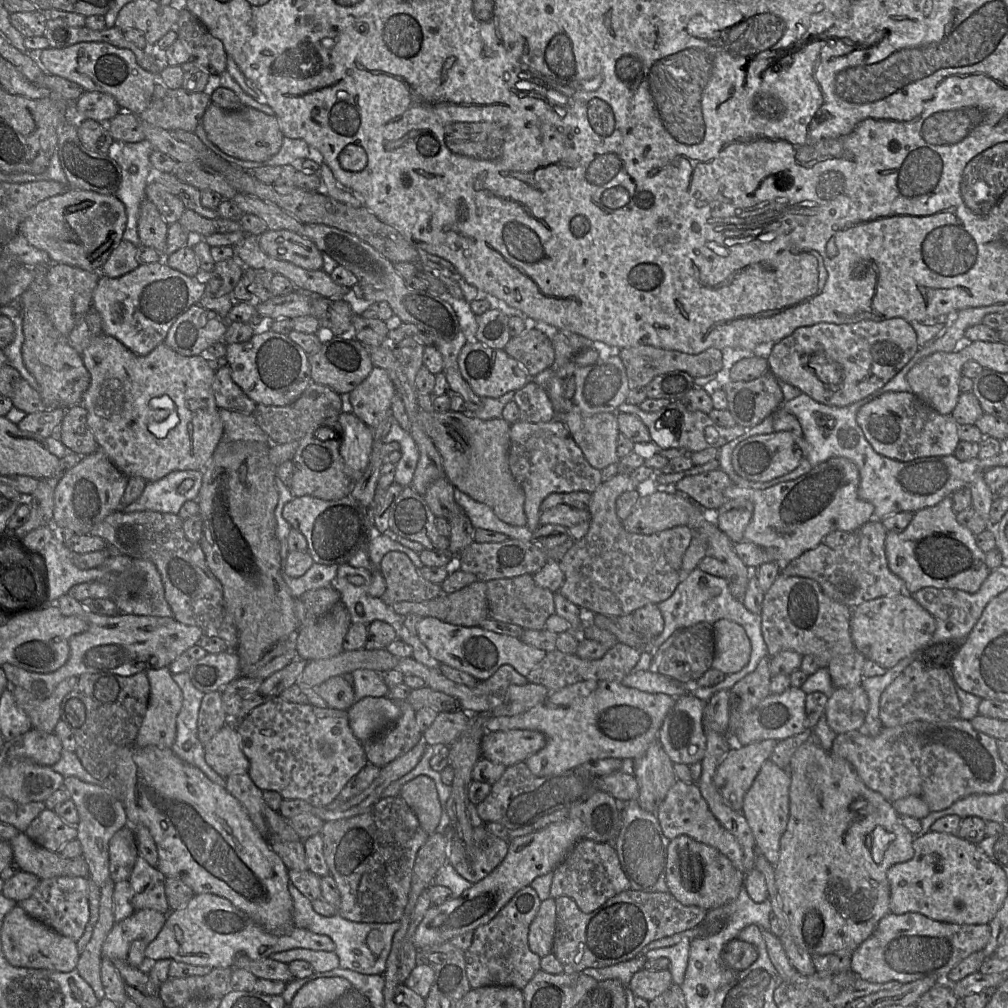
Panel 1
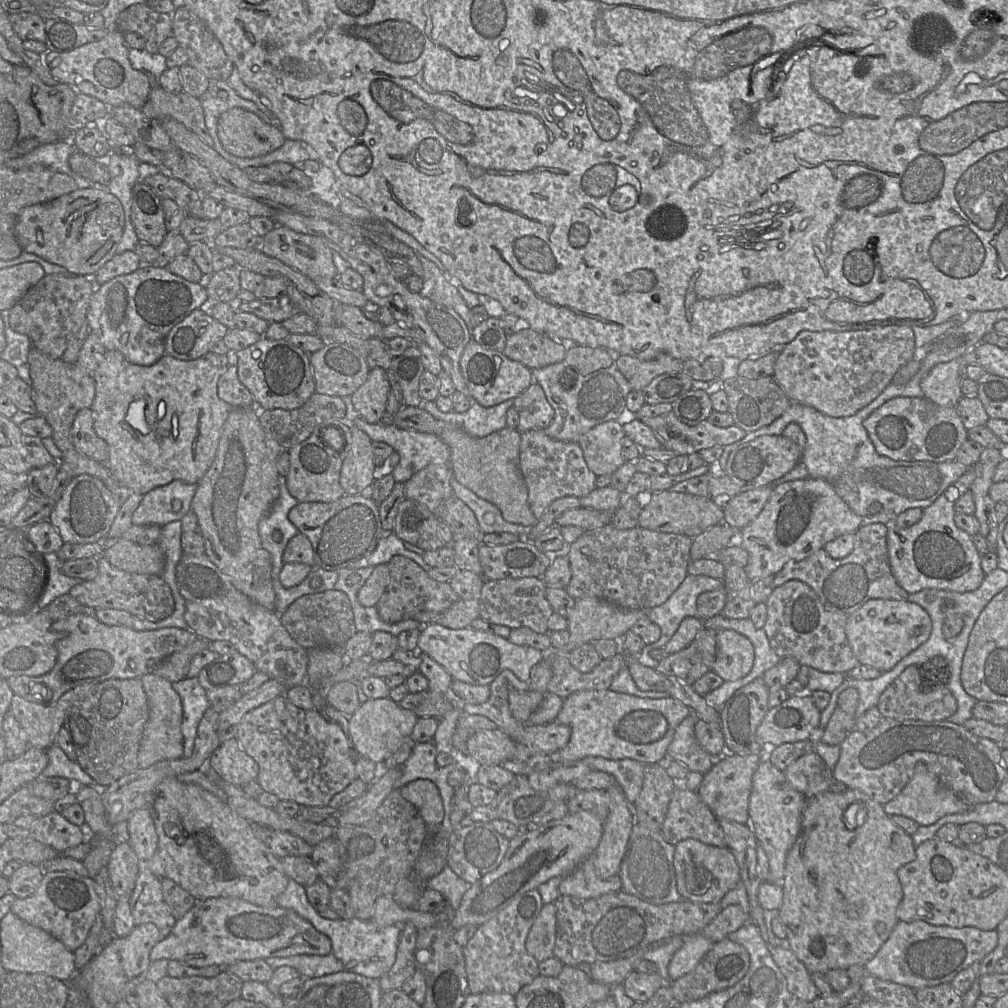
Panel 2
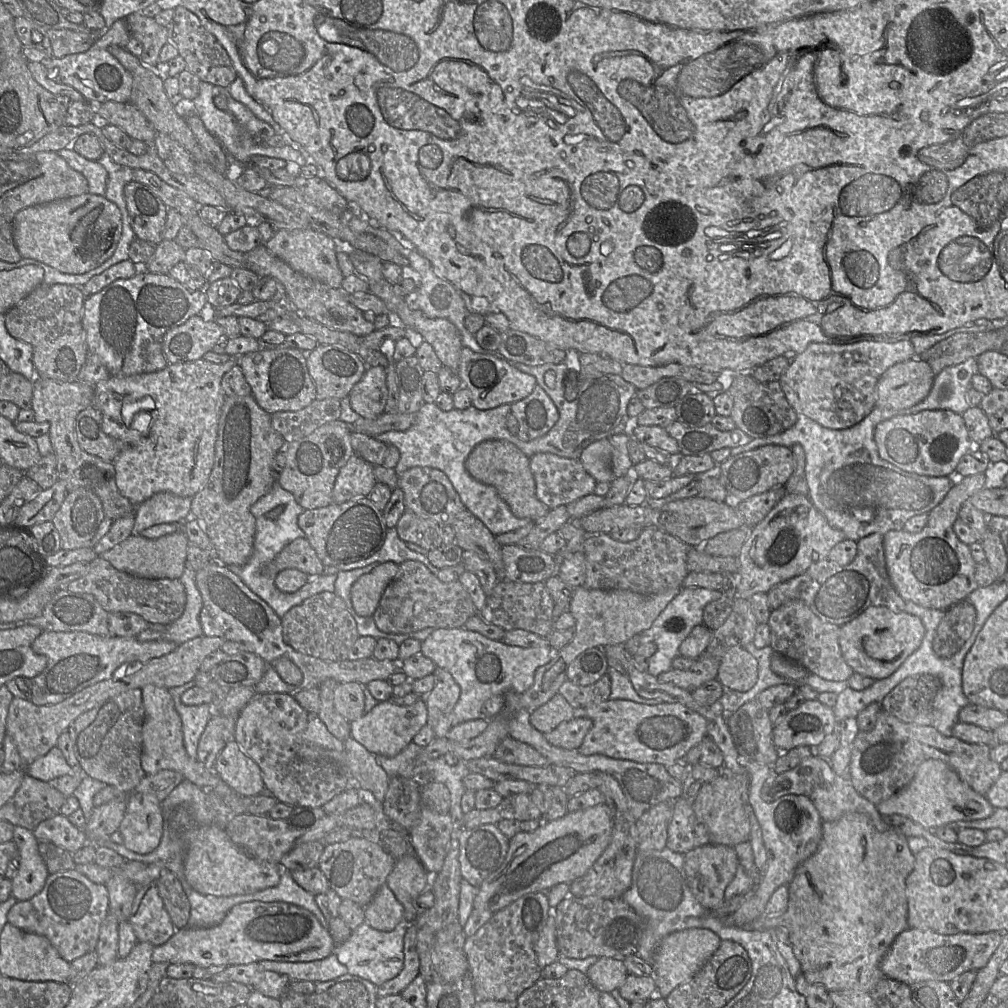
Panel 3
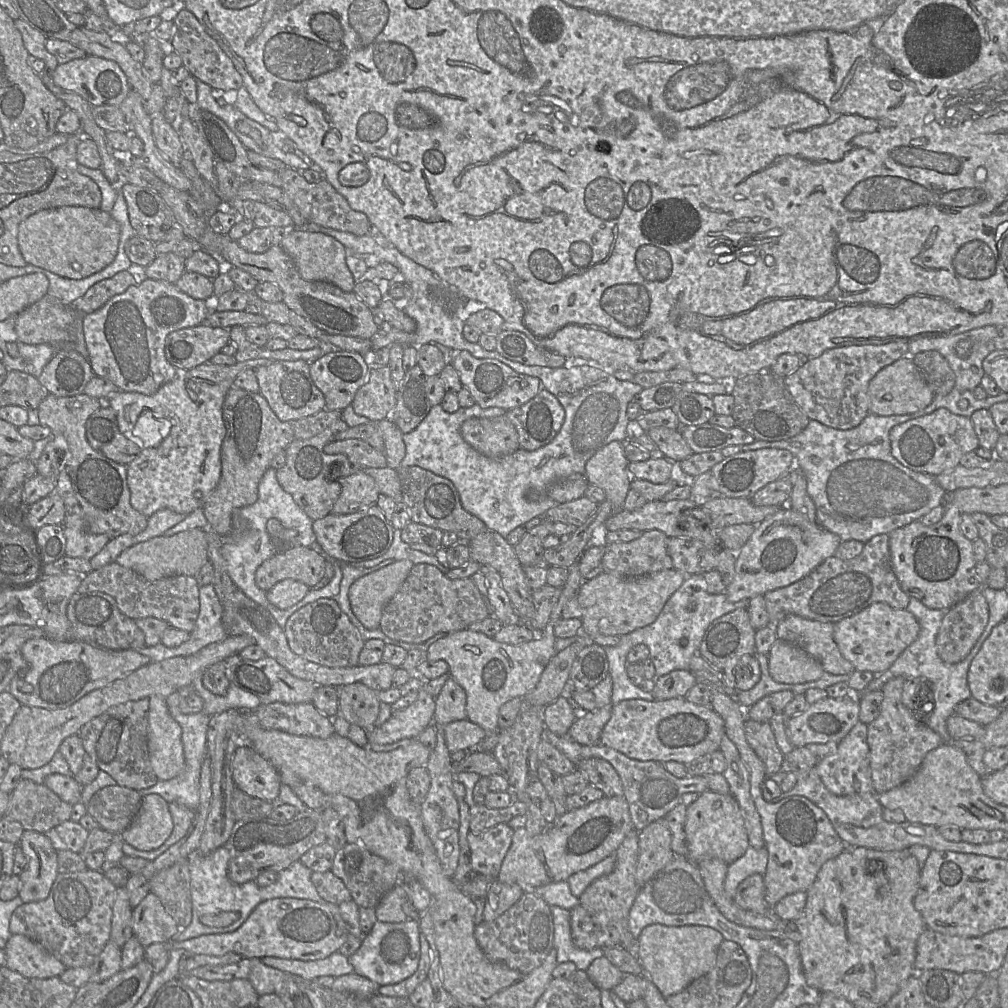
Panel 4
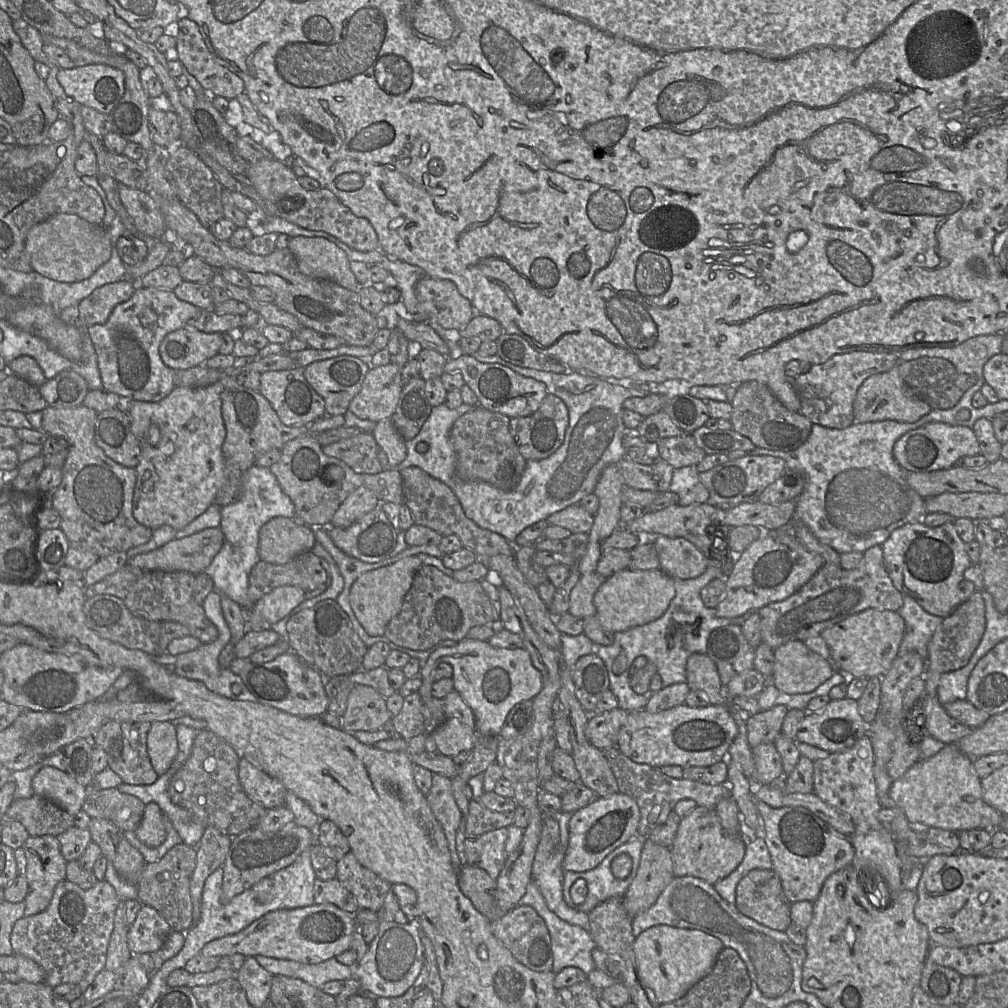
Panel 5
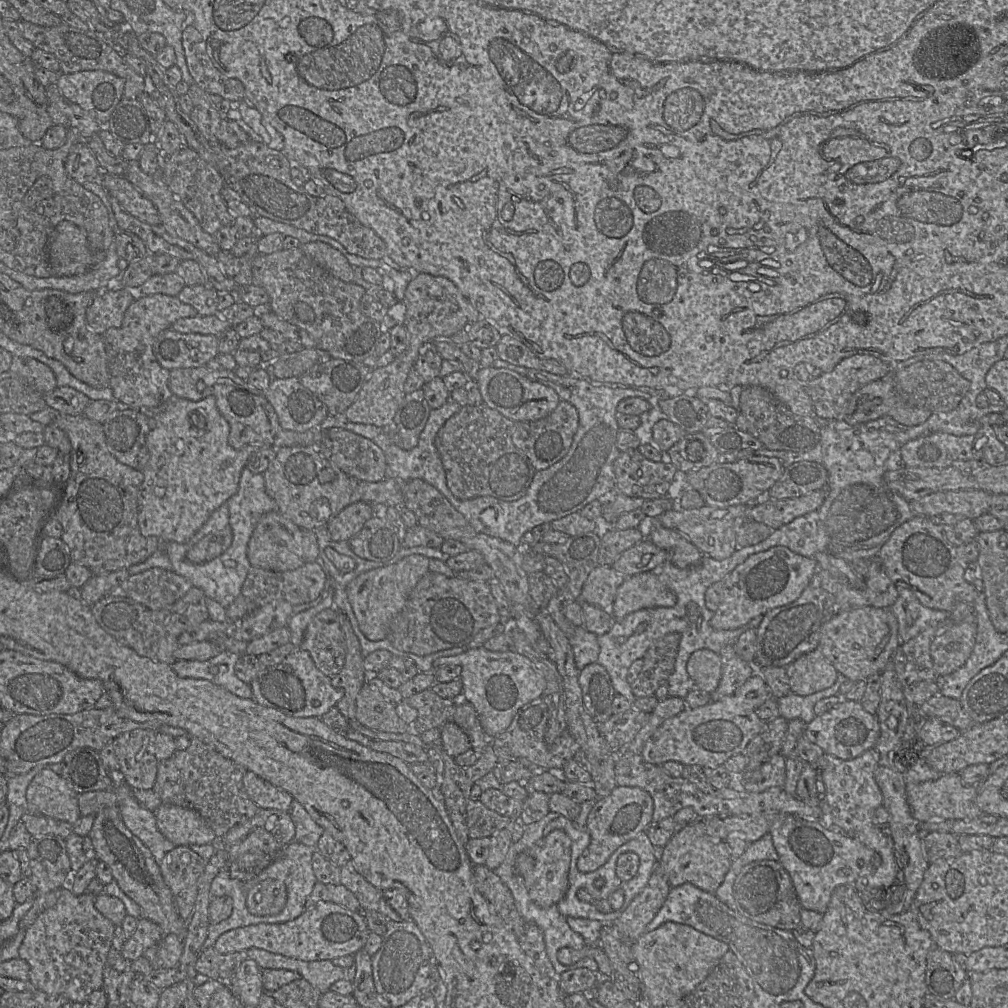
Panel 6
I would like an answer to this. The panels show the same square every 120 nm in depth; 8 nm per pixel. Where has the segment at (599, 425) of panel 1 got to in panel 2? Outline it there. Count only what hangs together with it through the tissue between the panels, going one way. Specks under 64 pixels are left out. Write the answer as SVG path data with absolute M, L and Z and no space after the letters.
M616 420L590 429L577 442L587 466L597 475L612 475L626 461L622 456L623 424Z

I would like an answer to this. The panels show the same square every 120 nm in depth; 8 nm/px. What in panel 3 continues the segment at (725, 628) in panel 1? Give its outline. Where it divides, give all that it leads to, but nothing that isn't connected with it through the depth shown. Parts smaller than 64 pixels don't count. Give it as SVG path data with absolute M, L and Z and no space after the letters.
M742 646L731 647L720 661L717 678L726 689L748 691L758 680L758 660Z

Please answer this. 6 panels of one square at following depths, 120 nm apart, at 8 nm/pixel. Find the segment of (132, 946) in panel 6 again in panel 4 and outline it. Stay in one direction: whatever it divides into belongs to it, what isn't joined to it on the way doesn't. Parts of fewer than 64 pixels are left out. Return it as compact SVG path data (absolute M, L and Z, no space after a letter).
M152 892L133 909L132 933L145 948L174 939L179 930L174 919Z

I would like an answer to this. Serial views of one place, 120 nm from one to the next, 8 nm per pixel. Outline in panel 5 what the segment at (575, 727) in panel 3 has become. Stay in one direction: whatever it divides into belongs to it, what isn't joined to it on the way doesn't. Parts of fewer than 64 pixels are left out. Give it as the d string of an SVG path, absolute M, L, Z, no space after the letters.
M620 707L601 713L592 713L585 729L585 736L595 747L604 750L617 747L621 727L629 712Z

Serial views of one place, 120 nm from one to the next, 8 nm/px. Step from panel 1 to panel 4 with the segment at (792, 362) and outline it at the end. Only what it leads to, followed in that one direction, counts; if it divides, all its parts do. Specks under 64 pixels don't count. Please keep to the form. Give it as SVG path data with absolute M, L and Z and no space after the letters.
M908 344L852 345L827 350L784 377L792 398L809 419L836 429L856 427L869 413L868 385L882 368L908 355Z

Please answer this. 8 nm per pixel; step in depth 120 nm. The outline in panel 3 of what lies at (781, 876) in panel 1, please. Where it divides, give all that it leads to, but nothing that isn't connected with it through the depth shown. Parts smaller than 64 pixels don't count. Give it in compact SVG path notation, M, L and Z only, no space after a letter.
M849 812L849 813L846 813L845 815L843 815L838 820L835 820L835 821L832 821L832 822L826 822L826 821L824 822L823 821L823 823L822 823L822 838L821 838L821 841L819 843L819 846L818 846L816 852L797 867L793 879L788 884L789 901L788 901L788 906L787 906L786 910L782 914L778 914L778 915L763 915L763 916L759 917L757 920L755 920L754 922L752 922L748 926L738 926L738 927L748 927L748 928L752 928L752 929L755 929L755 930L772 930L772 929L777 928L779 926L786 927L788 929L789 935L790 935L790 945L791 945L791 947L794 951L794 954L795 954L797 960L799 961L799 963L801 965L802 974L804 975L804 977L806 978L806 980L808 982L810 982L812 984L821 985L825 989L827 989L828 991L857 990L857 991L861 991L861 992L870 992L871 993L873 988L875 987L875 985L883 977L885 977L882 970L881 970L882 960L884 959L884 957L888 953L891 945L893 944L895 939L898 937L898 935L900 933L902 933L904 930L906 930L907 928L909 928L908 927L908 902L907 902L907 895L906 895L906 879L909 876L909 874L912 872L912 870L914 869L915 862L916 862L916 855L914 855L911 852L909 845L908 845L908 838L906 836L904 836L897 829L888 829L886 831L879 831L874 826L871 819L865 814L856 813L856 812Z

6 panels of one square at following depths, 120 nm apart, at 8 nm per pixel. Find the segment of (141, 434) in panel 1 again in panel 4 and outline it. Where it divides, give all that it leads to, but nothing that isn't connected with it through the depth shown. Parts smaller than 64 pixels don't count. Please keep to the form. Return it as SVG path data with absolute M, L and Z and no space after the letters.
M261 357L230 366L206 362L192 369L177 369L176 377L152 395L118 391L108 396L103 405L115 411L119 430L127 438L132 438L137 420L145 410L151 411L155 418L171 423L168 435L159 445L143 448L127 465L130 503L135 510L148 518L163 509L188 515L202 508L221 477L221 444L226 434L222 416L225 396L241 371L273 361Z

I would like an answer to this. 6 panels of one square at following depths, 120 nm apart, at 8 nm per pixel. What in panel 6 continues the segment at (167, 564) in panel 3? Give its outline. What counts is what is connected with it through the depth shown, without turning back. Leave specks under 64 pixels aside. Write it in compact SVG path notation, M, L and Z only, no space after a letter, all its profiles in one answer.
M227 525L219 531L207 534L194 544L187 552L186 557L195 564L202 564L223 554L233 540L232 528Z

